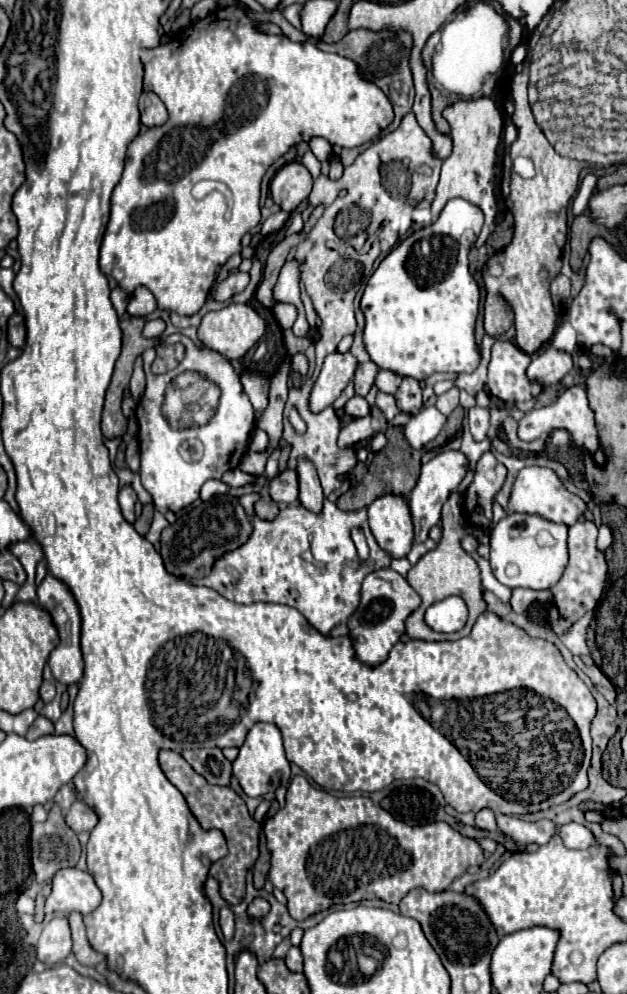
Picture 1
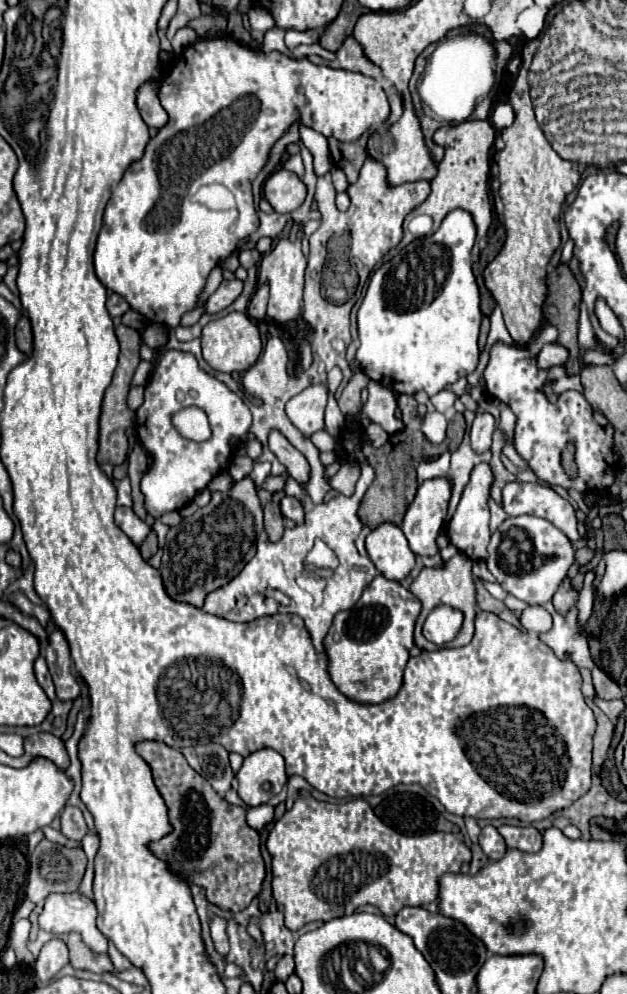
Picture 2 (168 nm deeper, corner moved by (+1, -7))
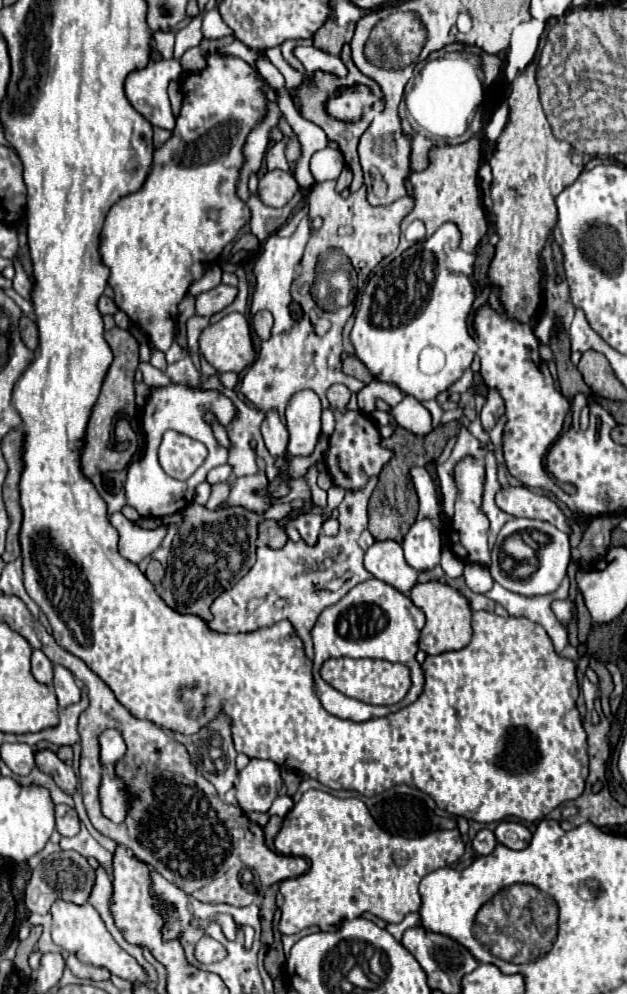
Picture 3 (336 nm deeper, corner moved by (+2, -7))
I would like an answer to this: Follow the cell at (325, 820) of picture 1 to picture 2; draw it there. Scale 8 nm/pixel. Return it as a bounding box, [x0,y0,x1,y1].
[267,794,471,930]

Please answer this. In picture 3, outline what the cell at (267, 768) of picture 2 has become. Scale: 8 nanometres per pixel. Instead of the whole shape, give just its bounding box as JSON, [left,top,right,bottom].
[236,758,282,812]

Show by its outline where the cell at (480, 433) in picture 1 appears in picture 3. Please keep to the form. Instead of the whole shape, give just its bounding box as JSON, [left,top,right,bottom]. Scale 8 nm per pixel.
[480,390,504,432]

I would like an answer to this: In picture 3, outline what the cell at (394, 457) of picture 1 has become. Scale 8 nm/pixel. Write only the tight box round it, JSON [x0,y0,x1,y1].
[368,426,425,542]

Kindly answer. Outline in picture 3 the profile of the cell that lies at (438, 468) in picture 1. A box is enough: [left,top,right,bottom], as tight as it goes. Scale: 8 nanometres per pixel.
[402,518,440,570]

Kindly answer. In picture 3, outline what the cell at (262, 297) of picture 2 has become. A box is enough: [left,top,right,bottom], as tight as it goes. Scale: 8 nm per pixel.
[252,312,272,340]

